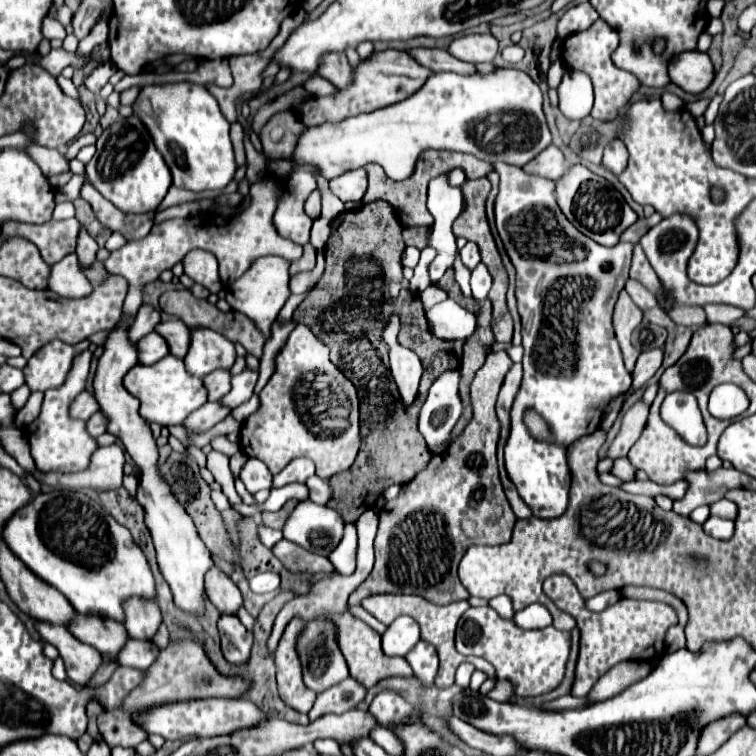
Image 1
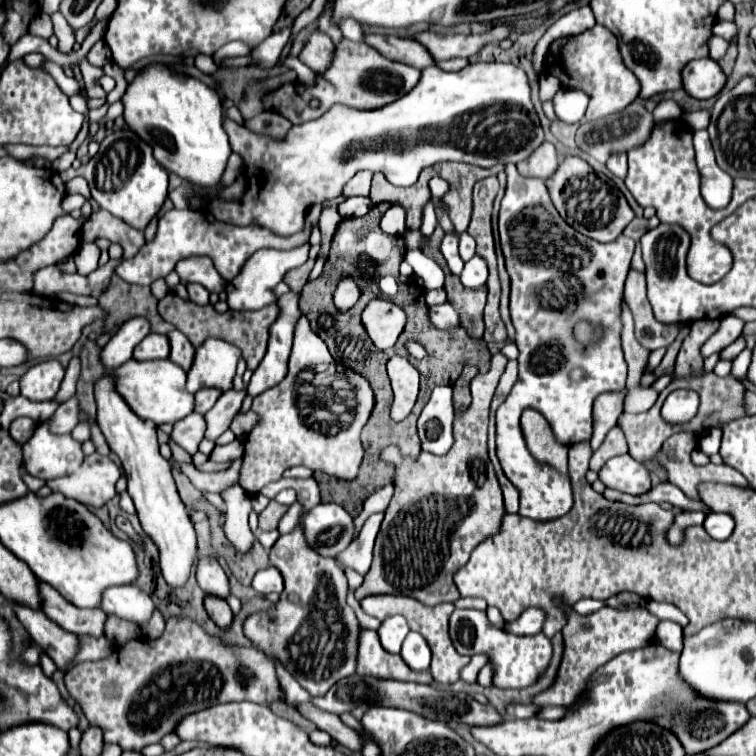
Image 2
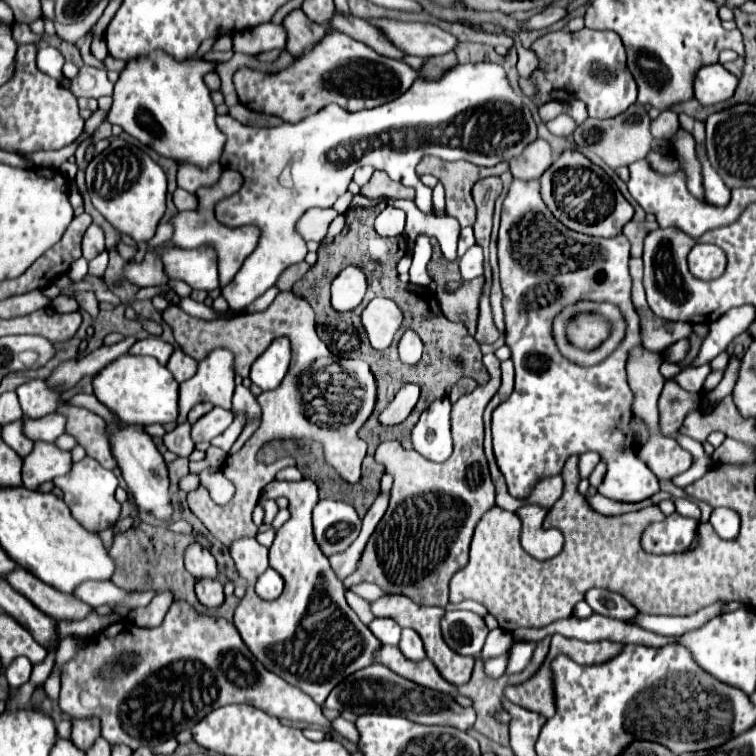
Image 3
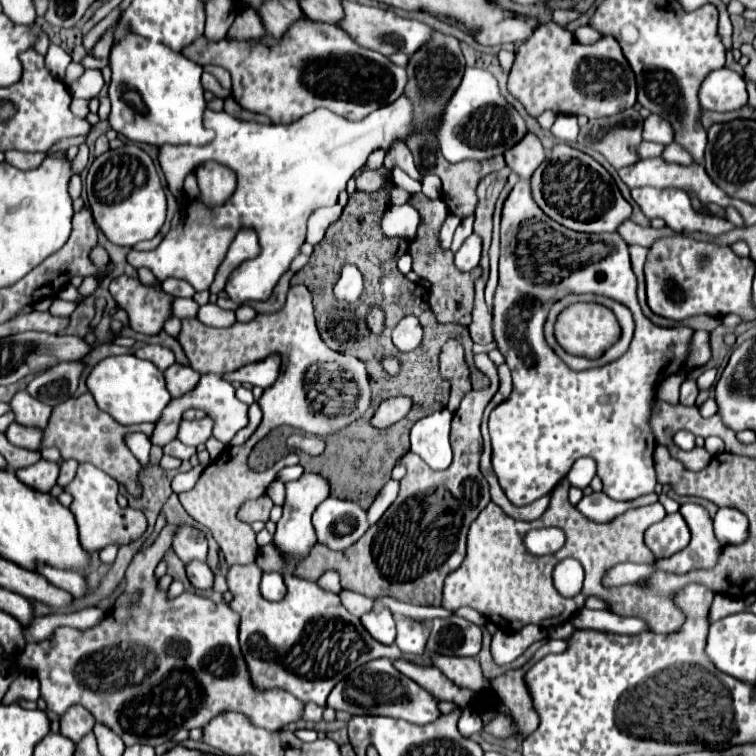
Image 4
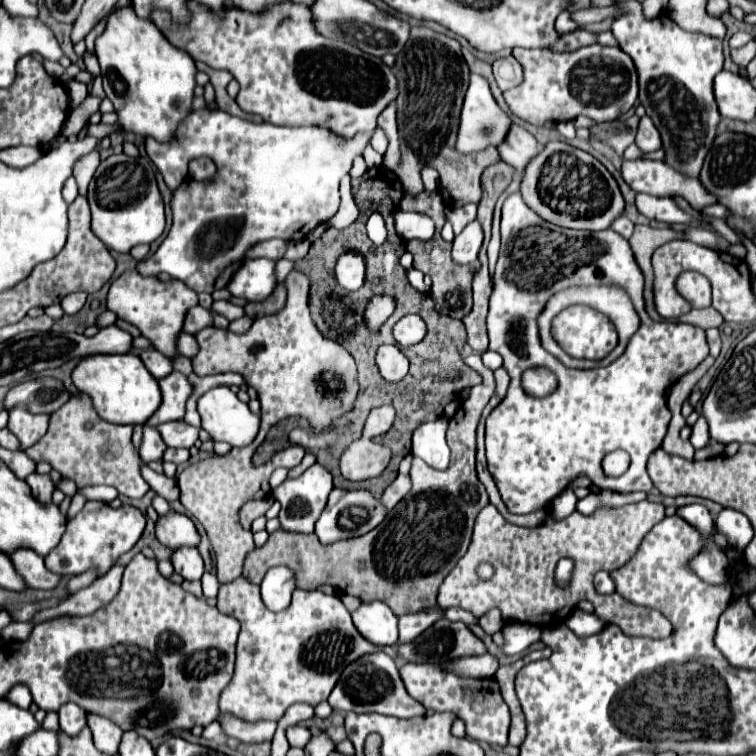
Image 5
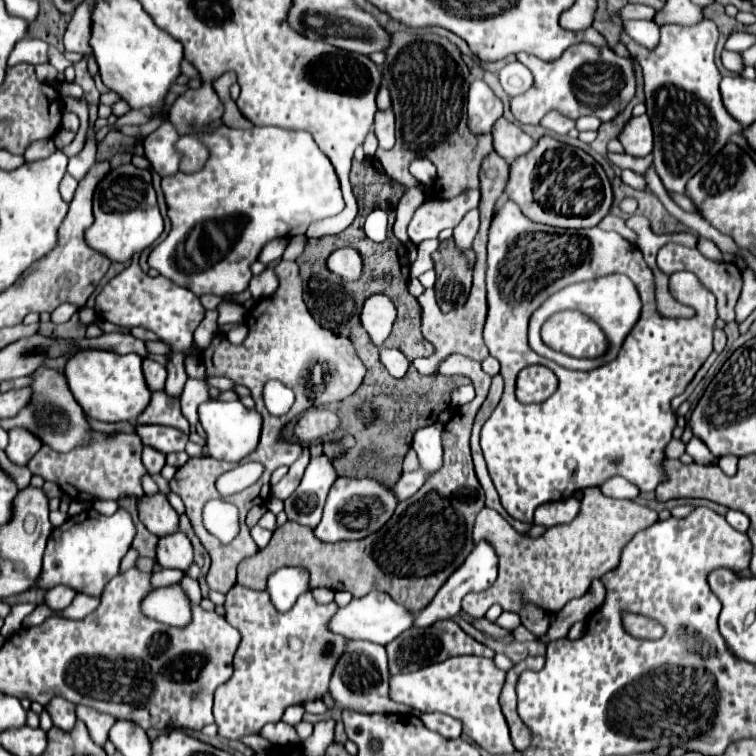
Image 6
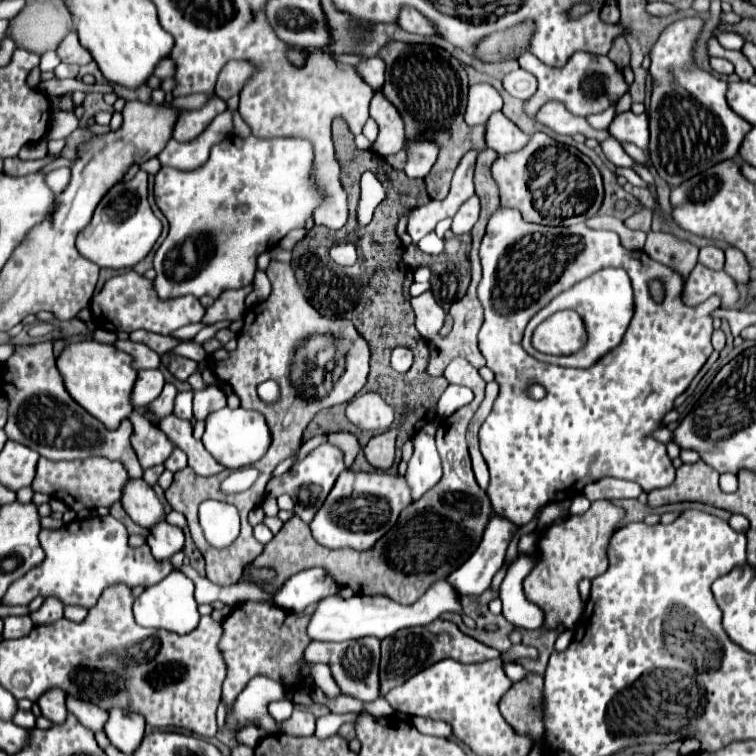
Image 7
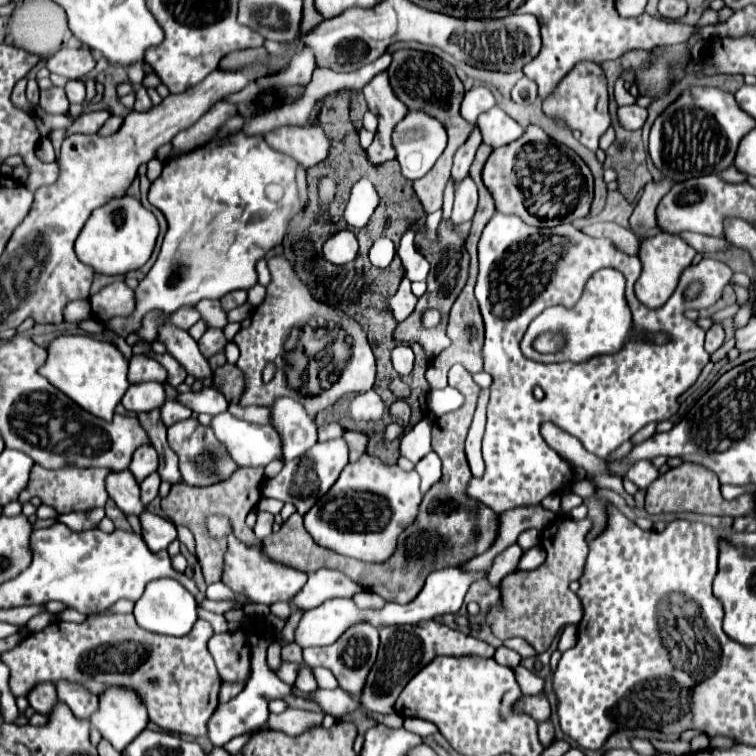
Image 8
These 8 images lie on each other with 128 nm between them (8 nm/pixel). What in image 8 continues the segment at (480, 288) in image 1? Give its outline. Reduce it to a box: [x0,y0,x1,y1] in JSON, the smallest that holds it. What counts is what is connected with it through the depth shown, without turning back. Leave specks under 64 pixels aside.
[452,176,478,224]

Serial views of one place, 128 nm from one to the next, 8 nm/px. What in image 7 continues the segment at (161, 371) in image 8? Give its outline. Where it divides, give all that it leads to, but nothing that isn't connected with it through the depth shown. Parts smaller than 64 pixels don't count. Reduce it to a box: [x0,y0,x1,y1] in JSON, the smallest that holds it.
[116,340,160,370]

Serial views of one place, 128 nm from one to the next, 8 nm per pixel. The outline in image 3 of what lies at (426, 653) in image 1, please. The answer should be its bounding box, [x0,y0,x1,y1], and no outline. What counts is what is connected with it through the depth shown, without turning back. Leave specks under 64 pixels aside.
[400,628,426,662]

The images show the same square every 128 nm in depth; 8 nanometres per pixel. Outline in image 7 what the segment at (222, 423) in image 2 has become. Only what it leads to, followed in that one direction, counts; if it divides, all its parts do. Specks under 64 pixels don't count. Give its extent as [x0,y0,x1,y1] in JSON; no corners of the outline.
[128,410,174,470]

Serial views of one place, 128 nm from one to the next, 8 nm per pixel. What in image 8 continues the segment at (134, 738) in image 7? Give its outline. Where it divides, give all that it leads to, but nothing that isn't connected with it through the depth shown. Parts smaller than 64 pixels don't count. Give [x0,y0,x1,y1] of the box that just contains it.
[90,688,148,750]

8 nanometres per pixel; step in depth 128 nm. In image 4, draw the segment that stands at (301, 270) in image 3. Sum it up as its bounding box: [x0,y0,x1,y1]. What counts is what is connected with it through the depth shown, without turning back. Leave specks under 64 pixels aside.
[246,272,292,314]

